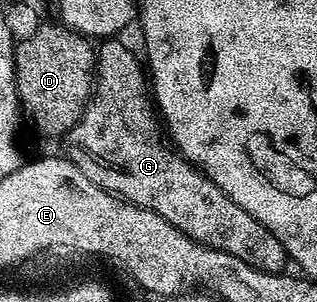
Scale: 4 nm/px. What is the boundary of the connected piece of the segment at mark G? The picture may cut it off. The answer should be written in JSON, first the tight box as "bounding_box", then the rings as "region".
{"bounding_box":[62,38,289,273],"region":[[[107,38],[100,43],[103,45],[98,45],[93,91],[81,118],[62,141],[67,159],[74,162],[85,178],[112,196],[161,214],[165,222],[177,226],[177,230],[206,248],[233,254],[233,258],[241,258],[262,272],[282,273],[289,257],[281,242],[165,139],[149,91],[148,73],[140,57],[138,60],[121,41]]]}

